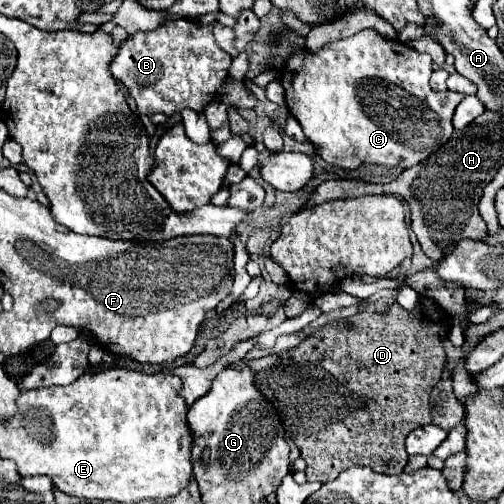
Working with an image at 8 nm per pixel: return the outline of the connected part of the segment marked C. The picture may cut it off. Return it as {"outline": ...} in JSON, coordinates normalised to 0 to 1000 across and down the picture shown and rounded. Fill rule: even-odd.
{"outline":[[[740,58],[736,62],[716,62],[692,77],[677,77],[669,85],[653,85],[645,89],[637,101],[629,105],[613,105],[605,97],[589,97],[577,117],[569,121],[569,133],[562,137],[562,153],[558,153],[558,165],[565,173],[565,200],[569,200],[569,216],[573,224],[593,240],[593,248],[601,252],[613,284],[621,288],[625,304],[645,315],[649,323],[657,327],[669,327],[669,331],[681,331],[681,335],[692,335],[692,339],[704,339],[712,331],[744,331],[744,327],[756,327],[756,331],[796,331],[796,335],[812,335],[827,323],[835,323],[839,315],[847,315],[855,304],[863,304],[879,284],[887,284],[887,276],[899,268],[899,248],[895,248],[895,228],[907,212],[907,204],[923,192],[923,188],[911,188],[911,185],[895,185],[895,181],[879,181],[879,185],[867,185],[855,177],[851,169],[851,153],[855,153],[855,141],[859,141],[859,121],[851,109],[843,105],[827,105],[819,97],[812,97],[804,85],[796,81],[768,81],[760,77],[756,69],[748,69]]]}

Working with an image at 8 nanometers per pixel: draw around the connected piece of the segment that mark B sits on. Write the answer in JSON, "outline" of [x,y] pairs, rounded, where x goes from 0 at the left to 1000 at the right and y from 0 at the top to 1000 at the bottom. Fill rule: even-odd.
{"outline":[[[351,38],[315,50],[308,62],[272,65],[260,77],[248,77],[236,109],[220,125],[220,145],[256,177],[276,224],[343,228],[363,216],[403,220],[423,204],[435,173],[450,157],[454,129],[458,113],[427,89],[423,50]]]}

